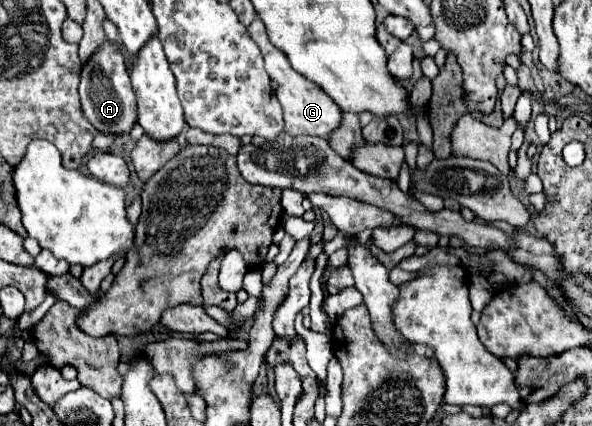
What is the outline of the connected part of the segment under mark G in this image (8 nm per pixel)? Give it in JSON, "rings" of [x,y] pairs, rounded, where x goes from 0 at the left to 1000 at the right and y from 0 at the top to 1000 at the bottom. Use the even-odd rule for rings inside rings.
{"rings":[[[431,45],[417,73],[424,77],[424,92],[438,106],[444,134],[448,134],[448,167],[454,171],[454,181],[471,200],[465,223],[478,251],[478,279],[481,279],[481,308],[495,322],[502,317],[539,317],[539,322],[552,322],[576,284],[576,256],[566,246],[566,237],[559,237],[559,228],[552,228],[552,218],[546,218],[546,209],[539,209],[529,190],[519,190],[519,181],[512,181],[508,171],[502,171],[492,148],[485,143],[485,129],[471,115],[465,115],[465,106],[458,106],[458,96],[451,92],[448,77],[448,59]]]}

